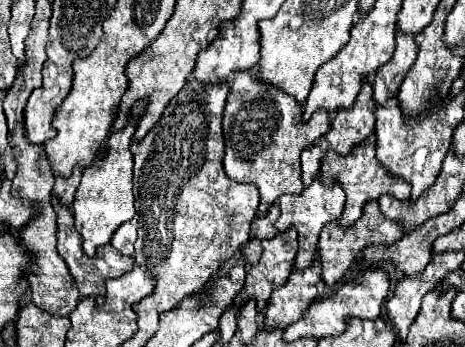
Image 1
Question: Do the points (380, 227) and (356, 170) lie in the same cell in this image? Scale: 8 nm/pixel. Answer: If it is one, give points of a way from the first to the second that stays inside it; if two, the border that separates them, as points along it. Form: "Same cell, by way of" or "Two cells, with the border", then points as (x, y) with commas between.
Two cells, with the border (339, 220), (342, 226), (353, 226), (353, 223), (356, 223), (357, 219), (361, 218), (364, 206), (373, 199), (378, 200)

